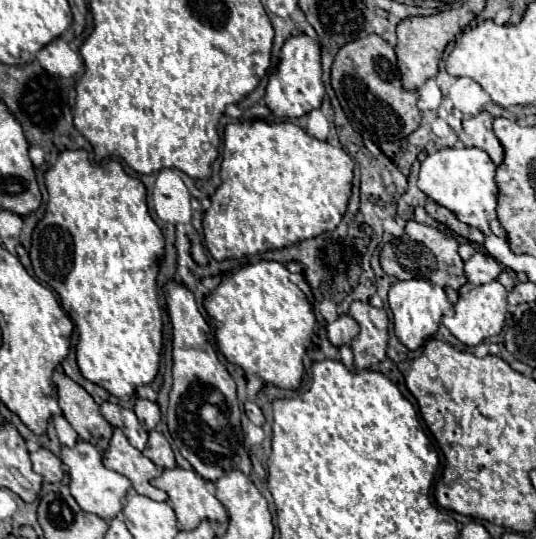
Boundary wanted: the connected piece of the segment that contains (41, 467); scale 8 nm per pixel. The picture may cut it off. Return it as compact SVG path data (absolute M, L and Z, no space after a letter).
M40 447L38 451L30 453L30 457L32 457L34 471L40 473L46 483L60 483L62 481L62 477L64 477L62 463L54 453L50 453L48 449Z

